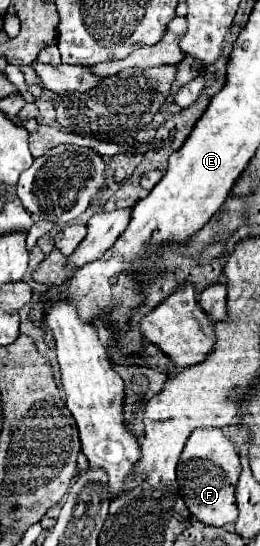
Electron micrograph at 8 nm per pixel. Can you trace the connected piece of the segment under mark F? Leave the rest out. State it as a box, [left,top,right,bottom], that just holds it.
[177,428,239,526]

